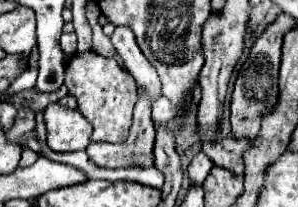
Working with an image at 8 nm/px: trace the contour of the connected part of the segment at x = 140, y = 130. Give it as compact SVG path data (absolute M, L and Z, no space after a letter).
M139 88L139 102L135 106L135 118L131 132L125 142L119 144L97 144L91 142L85 150L89 158L101 168L123 168L123 166L151 166L153 164L153 140L155 128L151 122L151 102Z

